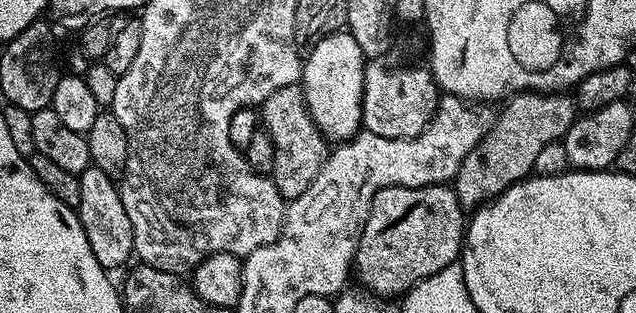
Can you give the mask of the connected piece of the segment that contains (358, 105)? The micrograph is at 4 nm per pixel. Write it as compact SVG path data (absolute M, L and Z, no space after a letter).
M349 30L334 31L325 35L305 56L302 65L302 100L306 102L308 113L318 130L330 141L349 141L359 134L362 127L362 82L364 81L364 56L360 45L350 35Z

